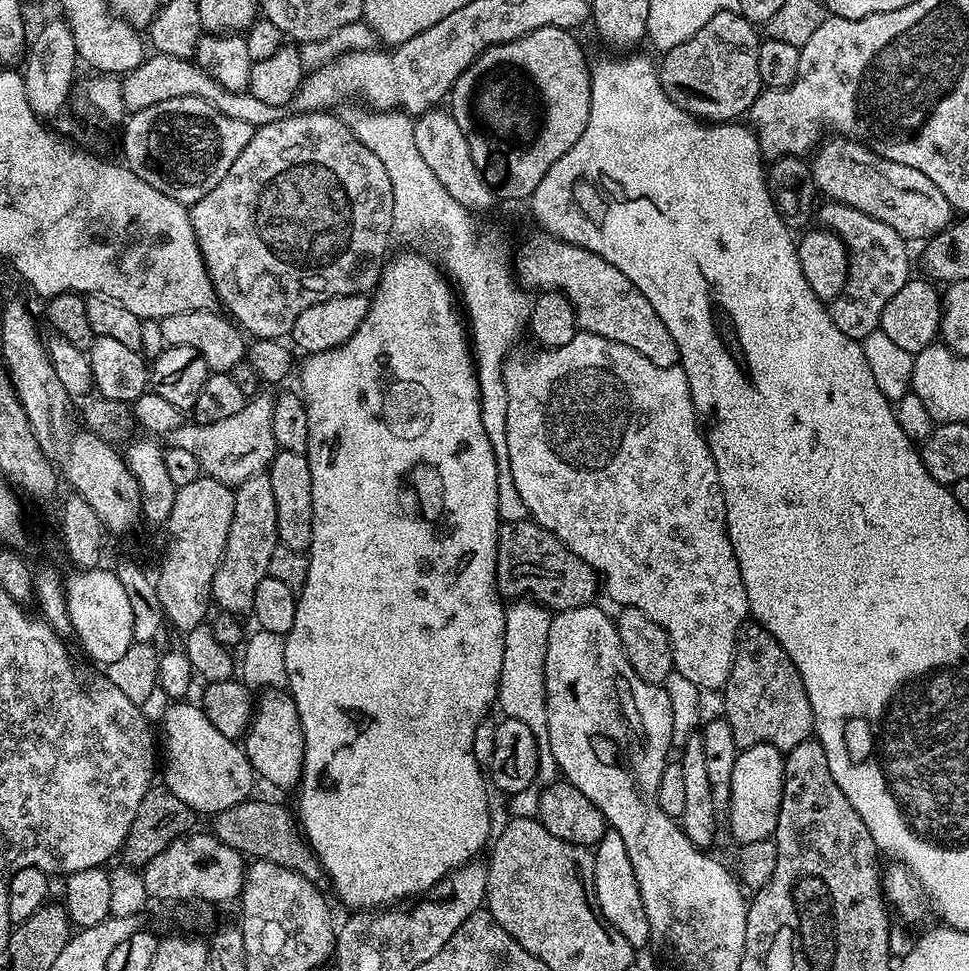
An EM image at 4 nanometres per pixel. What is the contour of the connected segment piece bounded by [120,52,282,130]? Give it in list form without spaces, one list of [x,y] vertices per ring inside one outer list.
[[[156,52],[149,55],[134,70],[130,70],[120,80],[120,89],[124,99],[125,109],[129,113],[142,110],[146,106],[154,106],[154,102],[167,102],[169,98],[202,98],[202,102],[210,102],[214,110],[226,114],[226,118],[234,118],[237,122],[246,122],[253,128],[261,128],[263,124],[269,124],[279,120],[281,109],[274,106],[266,106],[259,98],[254,98],[250,91],[236,92],[225,84],[220,84],[209,74],[203,72],[192,58],[174,58],[170,54]]]

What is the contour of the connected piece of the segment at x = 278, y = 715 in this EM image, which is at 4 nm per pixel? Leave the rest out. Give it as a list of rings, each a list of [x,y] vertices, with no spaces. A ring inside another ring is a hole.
[[[278,688],[261,691],[252,723],[242,737],[242,747],[253,773],[276,788],[295,789],[304,772],[304,735],[292,693]]]

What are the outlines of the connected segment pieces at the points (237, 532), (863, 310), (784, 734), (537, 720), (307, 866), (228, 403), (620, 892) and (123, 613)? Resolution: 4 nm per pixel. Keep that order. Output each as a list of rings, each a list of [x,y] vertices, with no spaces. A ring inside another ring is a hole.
[[[267,474],[252,476],[246,482],[235,485],[234,516],[226,538],[224,556],[217,567],[212,582],[212,597],[221,613],[232,613],[237,618],[251,613],[254,606],[254,590],[258,582],[268,577],[270,554],[278,546],[278,510],[274,510],[274,490],[270,490]]]
[[[828,200],[824,205],[818,208],[818,224],[819,227],[827,228],[829,232],[835,232],[839,236],[840,241],[844,243],[844,248],[848,251],[848,277],[842,286],[842,290],[830,302],[830,311],[832,313],[832,321],[834,326],[838,326],[838,330],[842,330],[842,334],[846,334],[852,340],[864,341],[872,331],[879,329],[880,319],[882,318],[882,310],[886,310],[886,302],[890,302],[890,298],[894,298],[894,294],[898,294],[898,290],[902,290],[902,286],[910,279],[908,272],[908,248],[903,236],[898,234],[898,230],[894,230],[892,226],[886,226],[886,222],[878,222],[878,218],[870,218],[870,214],[862,214],[860,210],[854,210],[854,206],[846,206],[839,204],[836,200]]]
[[[750,628],[736,641],[732,669],[722,689],[722,716],[734,734],[737,749],[769,744],[786,754],[813,735],[810,698],[806,698],[806,686],[802,686],[802,678],[794,662],[790,662],[790,654],[763,628]]]
[[[527,598],[517,599],[507,605],[504,613],[504,657],[498,686],[498,708],[509,720],[526,722],[534,734],[538,750],[548,740],[548,707],[544,667],[546,666],[546,642],[552,625],[549,609]]]
[[[256,799],[243,800],[238,806],[230,806],[230,810],[215,813],[211,817],[211,835],[218,837],[223,844],[238,850],[245,857],[278,862],[278,866],[286,866],[308,880],[323,881],[324,868],[304,839],[297,817],[289,809],[288,813],[282,805],[275,804],[272,800]]]
[[[190,310],[182,314],[170,314],[159,321],[165,345],[194,346],[194,350],[206,358],[206,366],[215,373],[209,375],[206,386],[202,386],[202,394],[198,394],[198,405],[202,410],[201,423],[218,422],[218,418],[230,418],[230,414],[238,414],[238,410],[242,410],[246,403],[246,397],[242,390],[238,390],[237,383],[229,373],[239,360],[245,359],[245,333],[227,315],[216,310]]]
[[[611,830],[604,833],[600,842],[595,845],[592,857],[594,858],[594,894],[598,898],[598,906],[606,922],[610,922],[610,926],[614,926],[614,930],[618,930],[618,934],[622,934],[622,938],[630,942],[632,949],[649,947],[652,939],[650,918],[646,918],[646,906],[642,904],[638,878],[634,878],[634,866],[630,866],[630,854],[626,854],[626,842],[622,842],[622,834]]]
[[[104,566],[85,568],[71,573],[73,576],[63,581],[64,598],[70,610],[70,622],[75,639],[80,639],[84,652],[96,664],[107,666],[118,662],[126,650],[133,644],[134,614],[130,611],[130,598],[126,598],[126,590],[122,590],[122,582],[118,582],[115,571],[104,569]]]

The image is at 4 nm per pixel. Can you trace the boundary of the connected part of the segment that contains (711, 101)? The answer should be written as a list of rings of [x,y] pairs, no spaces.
[[[739,11],[714,14],[694,38],[663,53],[658,71],[664,95],[704,122],[732,122],[743,117],[762,91],[758,74],[760,41],[757,25]]]

